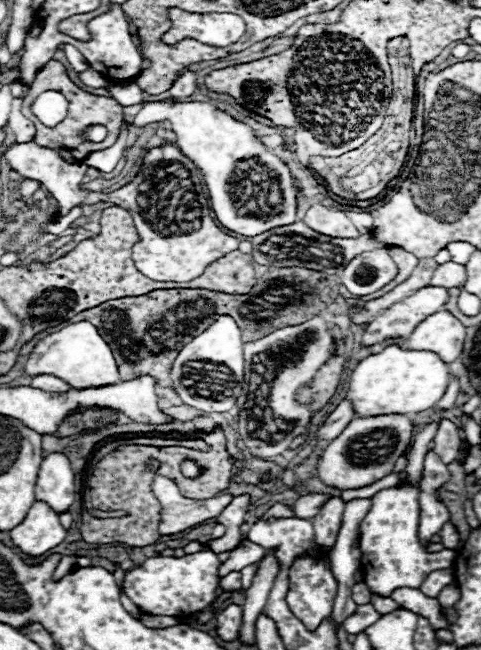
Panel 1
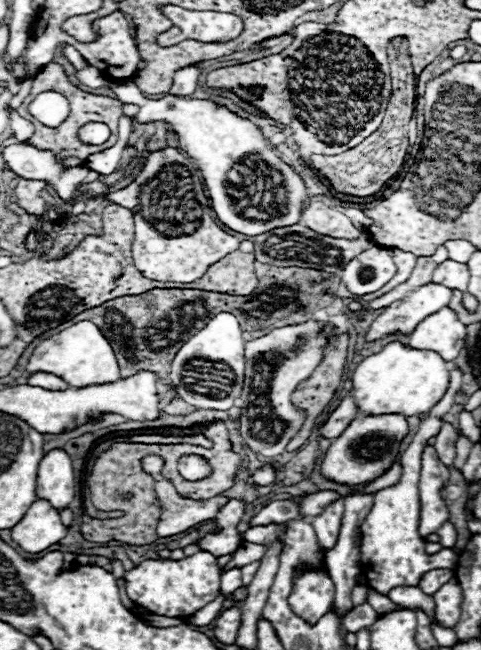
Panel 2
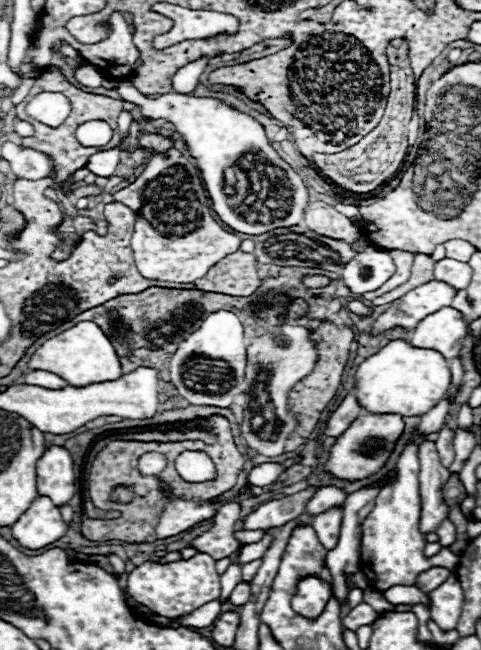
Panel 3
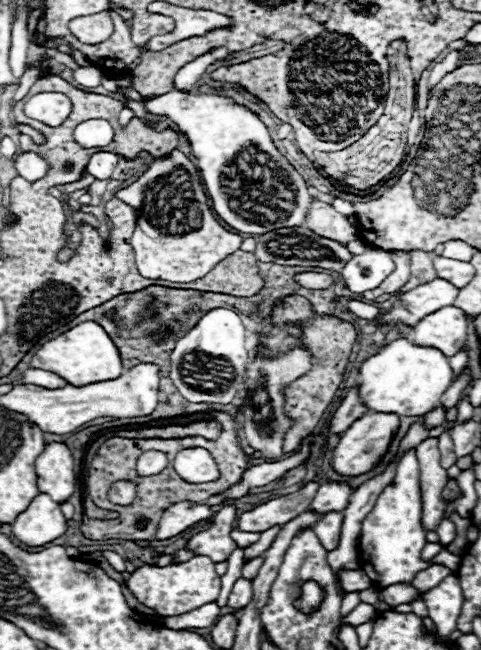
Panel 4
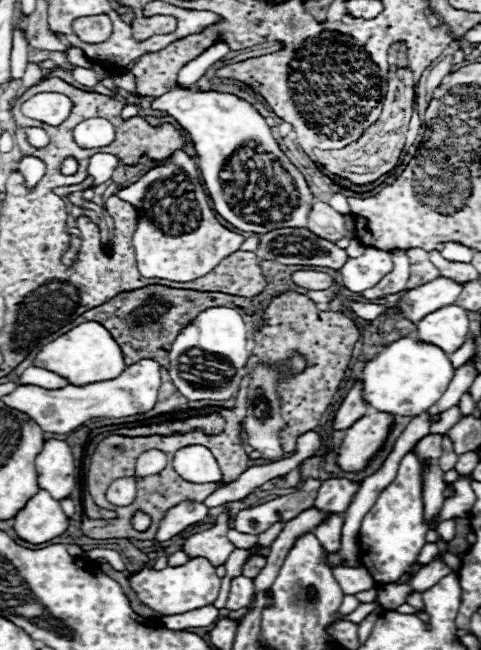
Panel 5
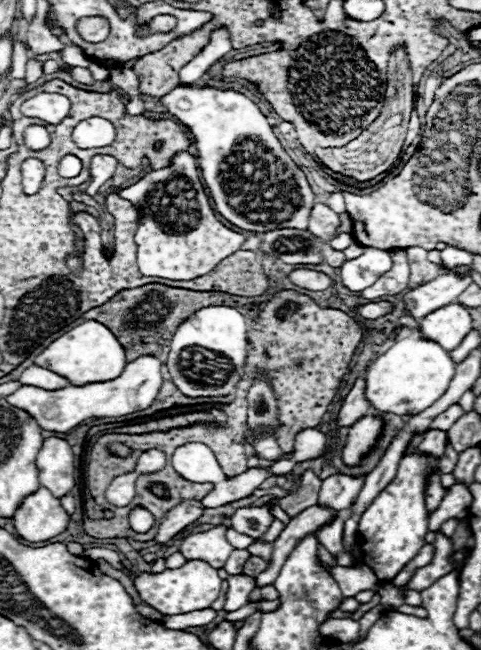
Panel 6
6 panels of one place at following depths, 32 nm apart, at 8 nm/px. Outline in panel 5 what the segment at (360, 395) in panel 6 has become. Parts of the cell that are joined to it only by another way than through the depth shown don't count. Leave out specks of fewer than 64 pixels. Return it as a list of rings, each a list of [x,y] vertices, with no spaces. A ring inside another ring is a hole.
[[[358,380],[358,382],[354,384],[354,388],[348,392],[348,396],[344,398],[342,406],[338,408],[336,418],[334,418],[334,428],[336,428],[336,430],[350,428],[358,418],[366,416],[368,412],[370,412],[370,406],[368,406],[368,402],[362,398],[362,382]]]

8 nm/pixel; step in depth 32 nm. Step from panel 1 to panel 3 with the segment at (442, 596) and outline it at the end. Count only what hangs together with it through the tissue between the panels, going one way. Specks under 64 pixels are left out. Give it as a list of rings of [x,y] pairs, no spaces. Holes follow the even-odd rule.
[[[450,576],[442,586],[428,594],[430,598],[430,618],[440,626],[440,630],[448,632],[456,628],[462,608],[462,588],[456,576]]]

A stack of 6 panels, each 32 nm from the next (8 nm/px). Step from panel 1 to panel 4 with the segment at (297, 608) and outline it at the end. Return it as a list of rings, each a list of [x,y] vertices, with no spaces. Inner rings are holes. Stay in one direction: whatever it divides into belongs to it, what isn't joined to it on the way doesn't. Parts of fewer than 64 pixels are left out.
[[[306,582],[302,586],[302,598],[296,600],[296,608],[310,612],[314,608],[318,608],[318,604],[322,602],[322,590],[318,588],[316,582]]]

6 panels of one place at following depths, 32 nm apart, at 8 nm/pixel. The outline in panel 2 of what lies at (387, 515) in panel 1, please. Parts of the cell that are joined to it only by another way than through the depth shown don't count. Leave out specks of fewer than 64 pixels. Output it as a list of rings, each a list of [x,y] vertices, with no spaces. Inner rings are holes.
[[[454,366],[452,374],[450,374],[448,392],[444,394],[442,402],[438,402],[438,406],[434,406],[434,410],[430,410],[428,416],[420,422],[418,432],[400,456],[400,464],[402,464],[400,482],[390,488],[380,490],[374,496],[374,506],[360,526],[360,530],[362,530],[362,542],[360,542],[362,572],[366,576],[366,584],[380,594],[388,594],[396,586],[418,586],[420,576],[428,570],[434,570],[434,568],[452,570],[456,566],[458,555],[452,549],[443,548],[441,552],[432,554],[432,556],[428,556],[424,552],[424,538],[418,532],[418,520],[420,520],[418,478],[420,478],[420,454],[429,439],[439,432],[440,426],[444,422],[442,416],[452,408],[454,396],[460,390],[460,384],[462,384],[462,372],[458,366]]]

